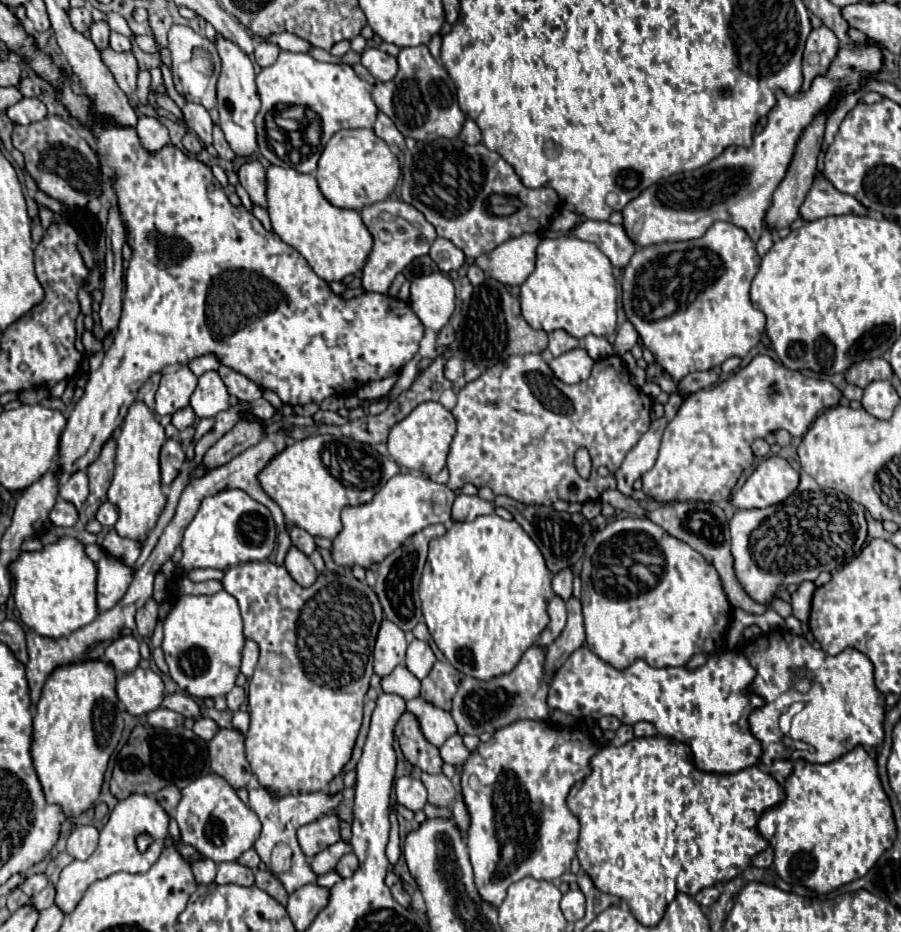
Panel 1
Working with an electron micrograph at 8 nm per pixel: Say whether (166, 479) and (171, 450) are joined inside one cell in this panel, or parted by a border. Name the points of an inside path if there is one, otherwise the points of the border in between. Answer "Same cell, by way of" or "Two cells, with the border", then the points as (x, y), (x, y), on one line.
Same cell, by way of (166, 448)

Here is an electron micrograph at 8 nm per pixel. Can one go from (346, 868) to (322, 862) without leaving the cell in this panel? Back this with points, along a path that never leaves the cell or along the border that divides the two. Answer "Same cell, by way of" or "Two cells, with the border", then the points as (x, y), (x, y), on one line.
Two cells, with the border (336, 870), (336, 866), (339, 862), (339, 859), (341, 859), (343, 855), (353, 852)

